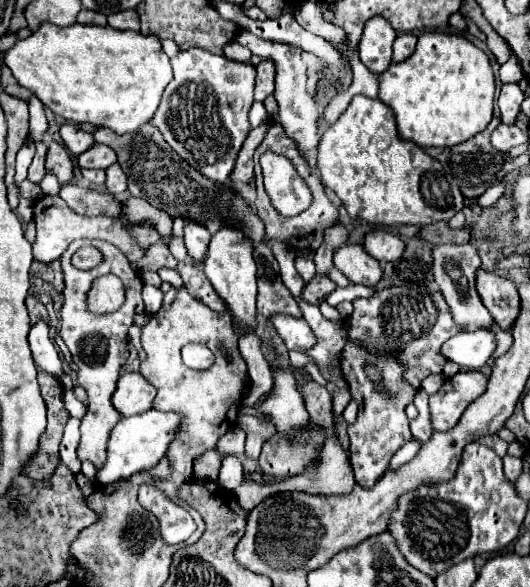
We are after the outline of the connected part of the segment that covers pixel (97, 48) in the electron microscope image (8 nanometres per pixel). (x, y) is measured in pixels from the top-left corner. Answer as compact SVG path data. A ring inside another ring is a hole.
M44 22L40 28L24 40L18 40L4 56L4 62L12 70L14 78L28 90L32 90L46 108L56 116L76 122L90 122L94 126L106 126L116 134L132 132L154 116L162 92L172 80L170 58L162 50L162 42L156 34L140 34L134 30L114 30L110 26L82 26L72 24L60 28Z

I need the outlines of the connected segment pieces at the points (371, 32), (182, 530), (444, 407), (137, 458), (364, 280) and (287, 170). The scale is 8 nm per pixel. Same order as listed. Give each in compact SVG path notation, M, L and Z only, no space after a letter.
M374 16L366 22L364 34L362 34L360 44L358 44L358 50L360 50L362 64L370 72L380 74L388 68L388 64L392 60L394 38L396 38L396 32L386 18Z
M142 486L138 502L156 516L160 526L160 538L166 544L180 544L196 530L190 514L181 506L170 502L160 490L152 486Z
M478 370L458 372L452 378L446 378L442 388L430 396L430 416L436 432L446 432L454 428L466 410L476 398L486 392L488 378Z
M156 408L142 412L138 416L122 418L110 434L108 440L108 460L102 470L98 470L96 480L100 484L112 484L118 480L128 478L140 470L152 470L160 458L166 454L170 442L176 438L180 422L184 420L182 412L160 412Z
M346 244L334 252L334 266L354 284L376 286L382 278L380 262L374 260L362 246Z
M268 152L260 156L260 164L264 172L266 192L280 214L295 216L310 206L312 194L292 164L288 164L288 158Z

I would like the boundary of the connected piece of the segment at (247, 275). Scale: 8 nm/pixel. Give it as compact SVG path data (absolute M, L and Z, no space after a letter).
M220 228L210 244L204 258L204 274L212 282L218 296L228 304L230 314L238 326L256 326L256 262L254 244L244 236L240 228Z

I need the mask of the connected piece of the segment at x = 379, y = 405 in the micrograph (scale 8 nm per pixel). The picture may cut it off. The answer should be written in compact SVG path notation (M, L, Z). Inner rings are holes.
M348 342L344 346L344 350L340 354L340 366L342 366L344 380L350 386L352 398L358 402L358 418L354 424L348 426L350 464L354 468L356 482L362 488L372 488L380 480L380 476L386 472L386 468L390 466L390 460L398 452L398 448L402 448L412 438L404 408L408 402L412 402L416 390L412 386L404 384L402 368L398 368L396 357L356 348L356 344L352 344L352 342ZM368 364L372 364L372 366L376 364L376 368L380 370L388 396L384 392L378 392L376 382L372 382L366 376ZM352 372L354 372L354 378L352 378Z

